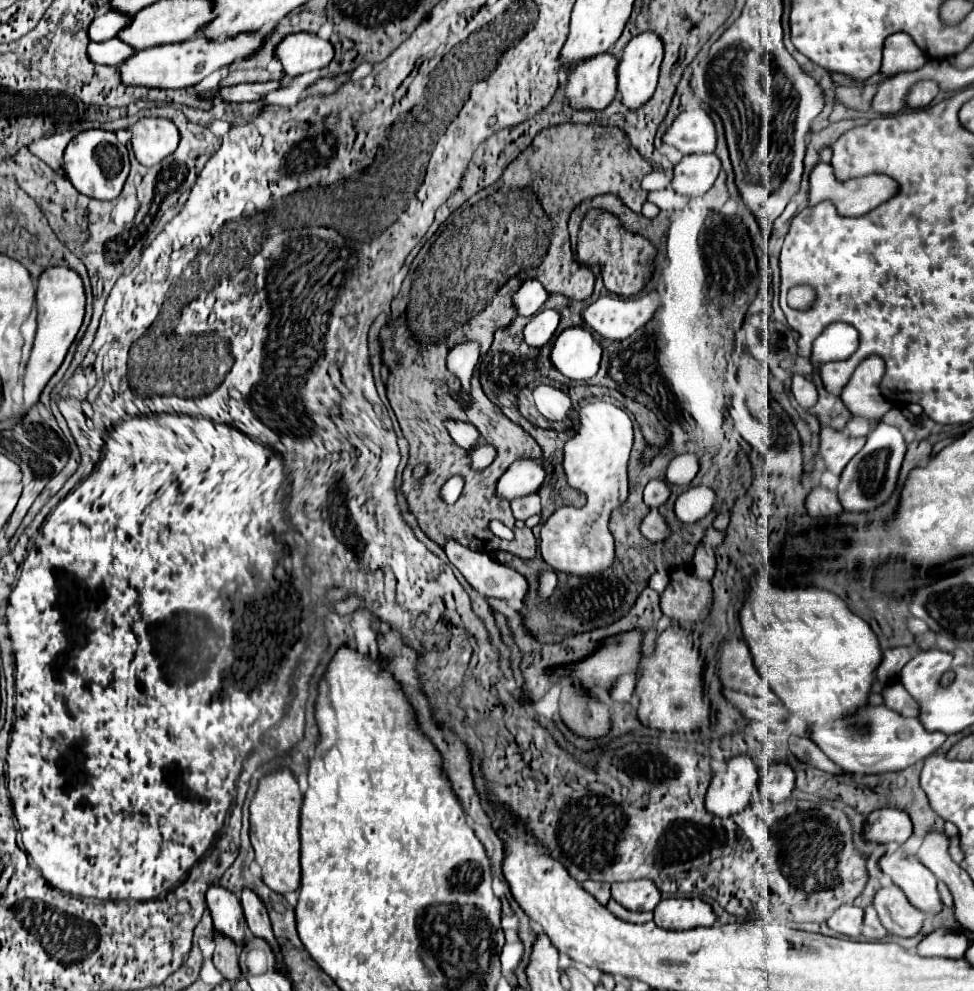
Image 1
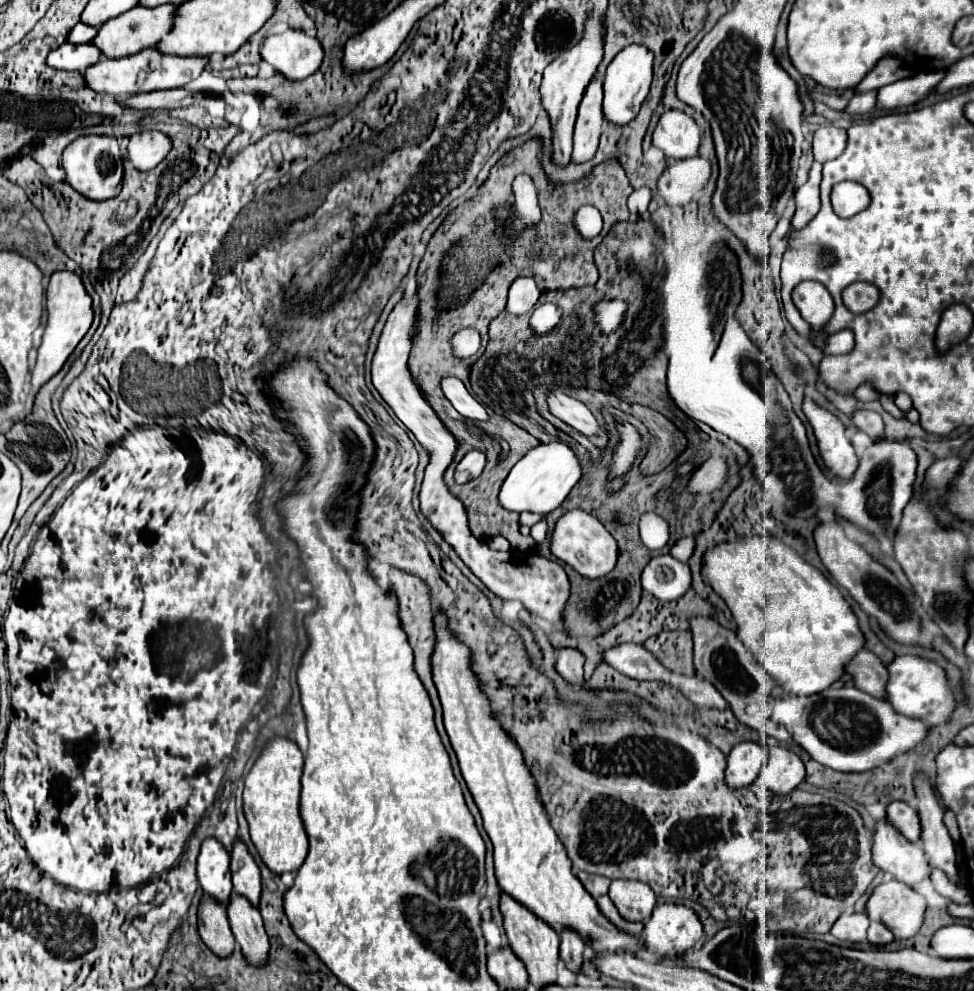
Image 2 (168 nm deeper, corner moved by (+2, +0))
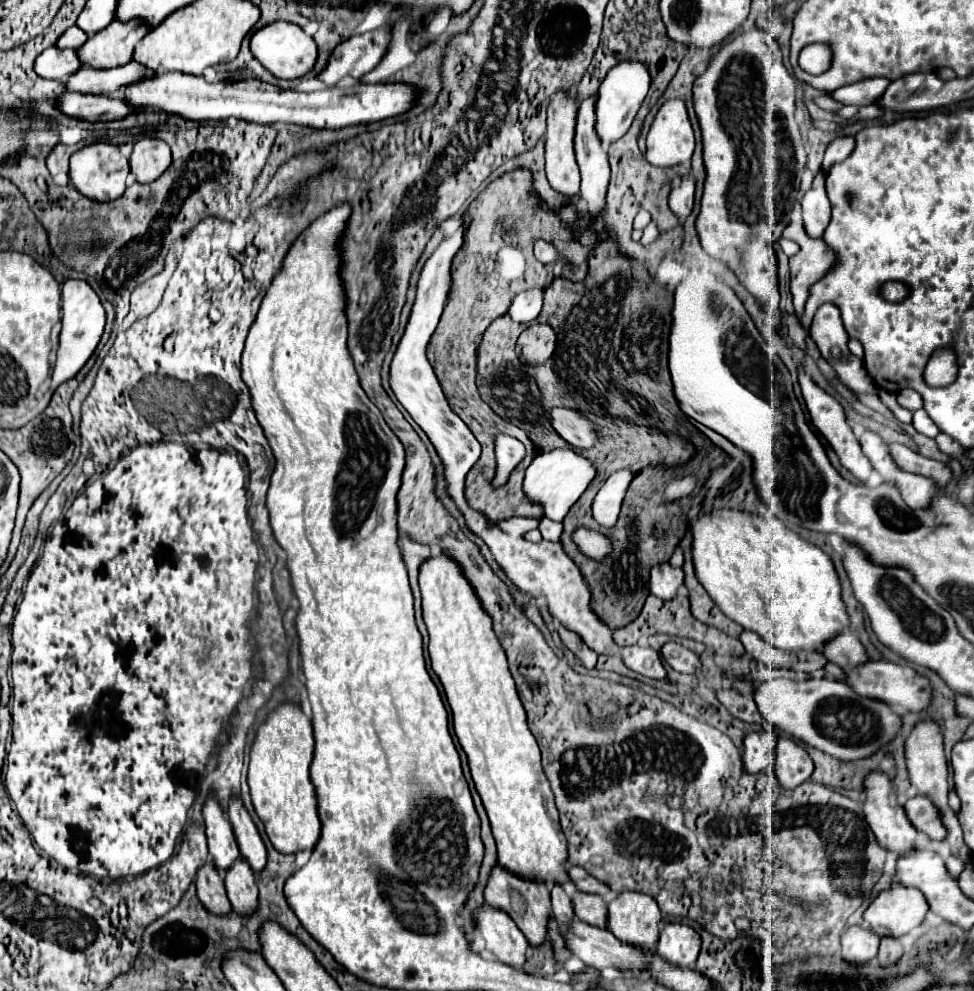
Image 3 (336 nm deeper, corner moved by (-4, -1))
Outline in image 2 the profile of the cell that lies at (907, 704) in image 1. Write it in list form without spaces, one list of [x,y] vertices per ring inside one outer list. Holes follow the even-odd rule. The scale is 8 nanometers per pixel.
[[[861,649],[861,653],[857,653],[857,657],[853,661],[849,661],[847,673],[853,675],[855,685],[861,691],[865,691],[865,693],[869,693],[877,699],[887,701],[889,671],[875,653],[871,653],[867,649]]]

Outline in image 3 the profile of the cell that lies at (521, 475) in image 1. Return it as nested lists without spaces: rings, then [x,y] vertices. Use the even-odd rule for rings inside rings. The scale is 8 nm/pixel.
[[[551,450],[551,452],[539,452],[529,468],[525,470],[525,480],[523,480],[523,490],[529,500],[535,504],[541,504],[545,510],[545,516],[555,522],[563,522],[565,514],[569,508],[579,500],[579,496],[585,492],[589,482],[595,476],[593,464],[575,454],[573,450]]]

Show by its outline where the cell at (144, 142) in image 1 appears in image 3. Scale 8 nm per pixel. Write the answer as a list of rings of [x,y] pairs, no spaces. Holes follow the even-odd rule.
[[[143,138],[135,144],[131,154],[131,172],[139,184],[155,182],[171,164],[171,150],[163,140]]]

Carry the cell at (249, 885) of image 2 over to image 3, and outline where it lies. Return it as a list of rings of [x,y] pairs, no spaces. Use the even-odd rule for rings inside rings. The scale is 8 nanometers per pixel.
[[[231,796],[227,814],[233,824],[239,850],[243,852],[243,856],[247,856],[247,860],[251,860],[251,868],[255,868],[255,874],[259,874],[259,868],[263,868],[263,864],[267,862],[267,852],[255,822],[251,820],[247,808],[243,806],[243,800]]]

